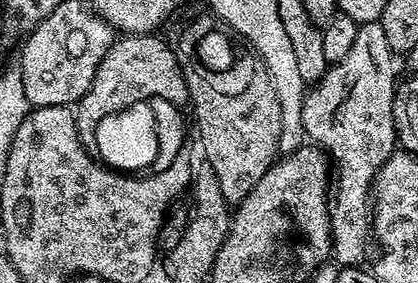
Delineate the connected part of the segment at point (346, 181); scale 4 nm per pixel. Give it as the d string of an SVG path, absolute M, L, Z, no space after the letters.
M379 23L360 24L357 39L349 54L341 62L330 65L327 73L314 81L315 88L303 97L303 131L310 143L320 147L333 158L337 167L333 172L331 205L331 250L334 259L343 266L359 266L364 263L367 251L373 248L373 185L375 176L385 162L397 150L393 102L395 101L395 60L397 54L385 39L385 30Z

